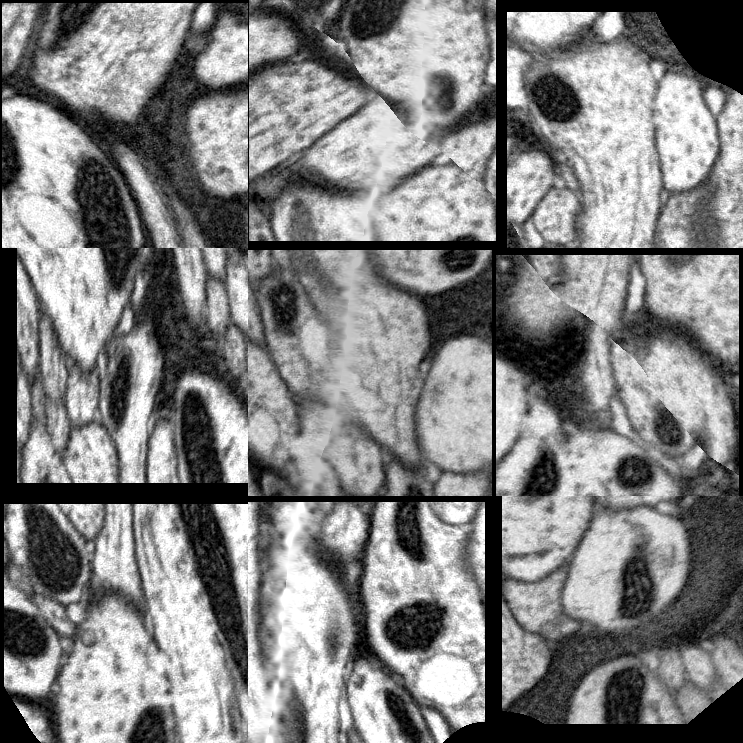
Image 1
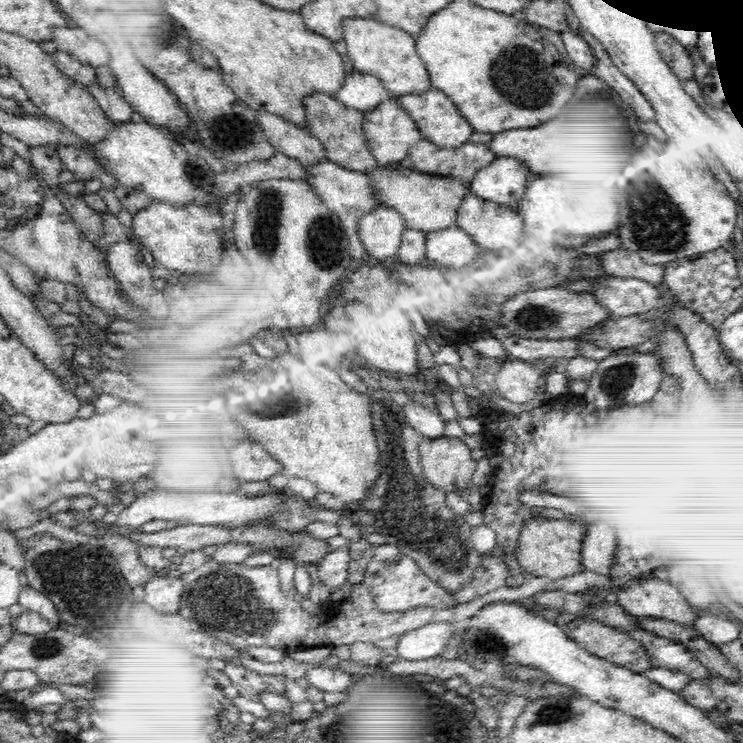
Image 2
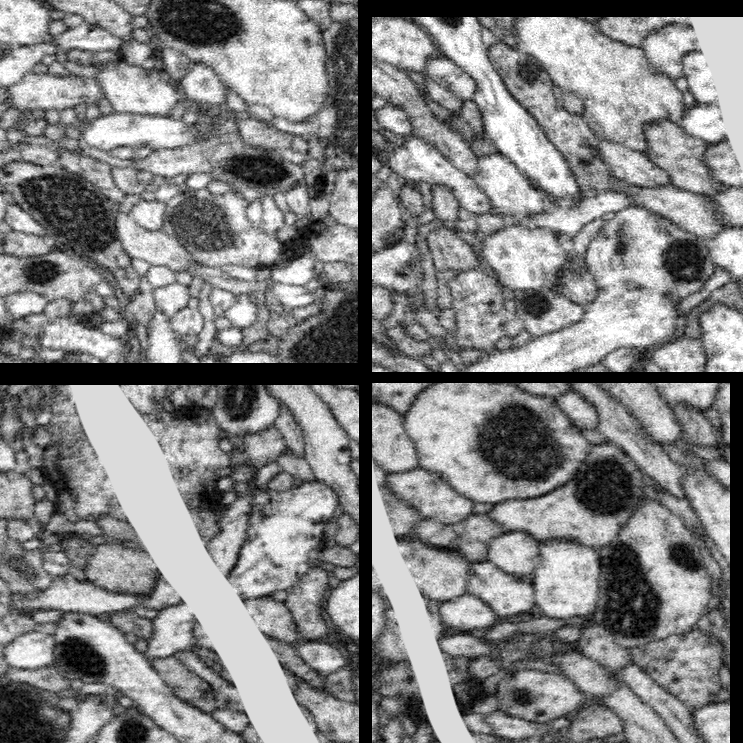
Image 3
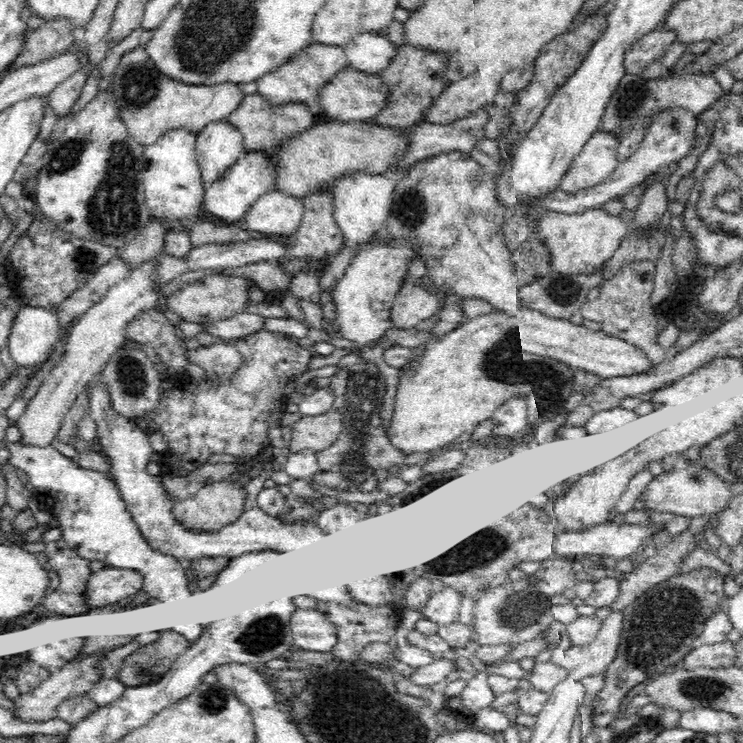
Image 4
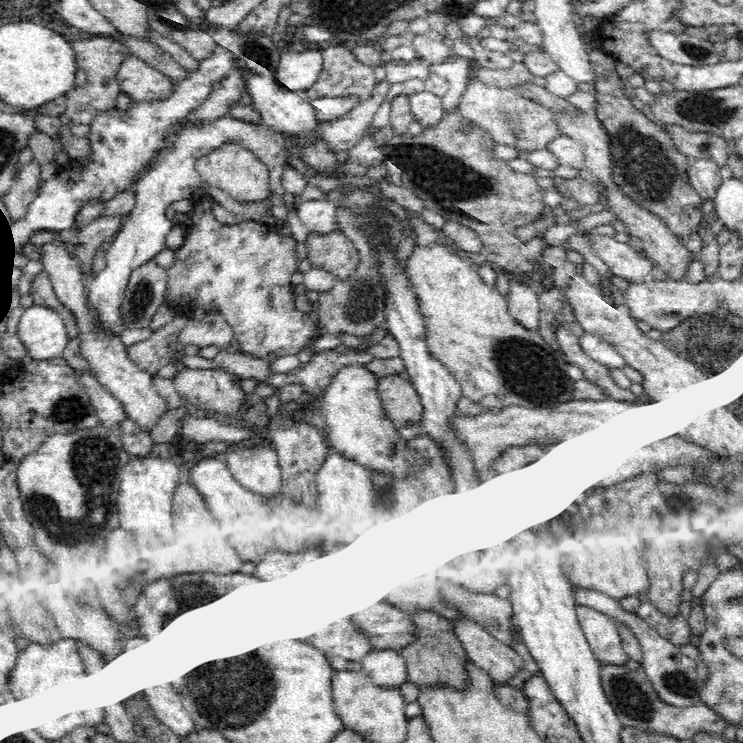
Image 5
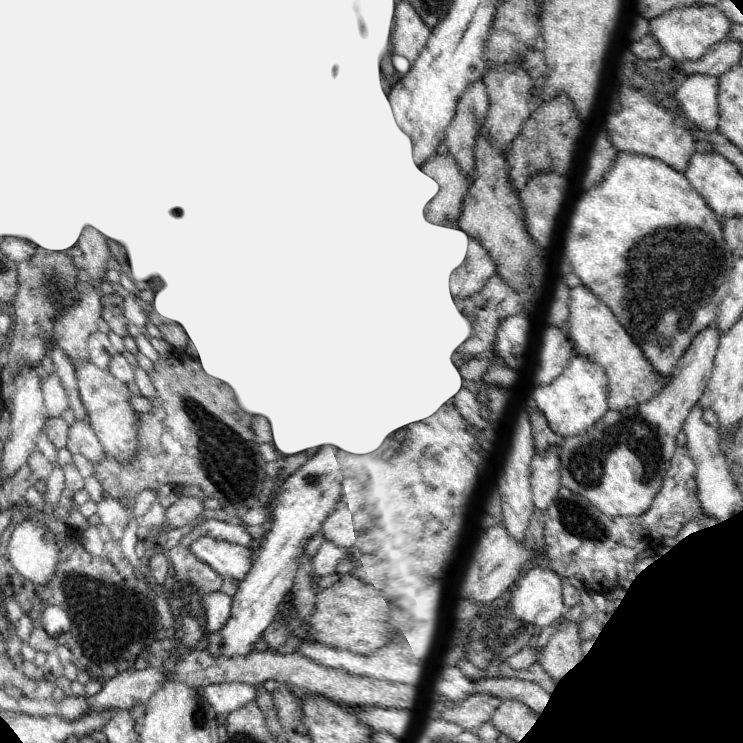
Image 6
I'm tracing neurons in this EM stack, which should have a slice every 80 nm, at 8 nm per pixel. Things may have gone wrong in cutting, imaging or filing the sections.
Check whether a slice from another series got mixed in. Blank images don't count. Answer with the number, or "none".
1

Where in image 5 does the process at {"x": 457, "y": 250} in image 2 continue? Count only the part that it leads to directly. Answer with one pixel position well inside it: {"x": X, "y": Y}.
{"x": 257, "y": 468}

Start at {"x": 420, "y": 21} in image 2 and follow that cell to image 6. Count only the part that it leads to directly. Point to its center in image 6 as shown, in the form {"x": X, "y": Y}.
{"x": 646, "y": 128}

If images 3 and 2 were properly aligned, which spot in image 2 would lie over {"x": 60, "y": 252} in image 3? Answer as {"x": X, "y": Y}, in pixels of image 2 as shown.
{"x": 61, "y": 630}

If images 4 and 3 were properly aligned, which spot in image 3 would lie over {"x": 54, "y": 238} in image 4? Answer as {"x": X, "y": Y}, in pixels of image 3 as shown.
{"x": 689, "y": 638}

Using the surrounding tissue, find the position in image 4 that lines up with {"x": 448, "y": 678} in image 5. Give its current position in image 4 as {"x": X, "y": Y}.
{"x": 439, "y": 56}

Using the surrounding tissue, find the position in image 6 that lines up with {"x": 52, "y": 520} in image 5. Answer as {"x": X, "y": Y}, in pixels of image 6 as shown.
{"x": 649, "y": 467}

